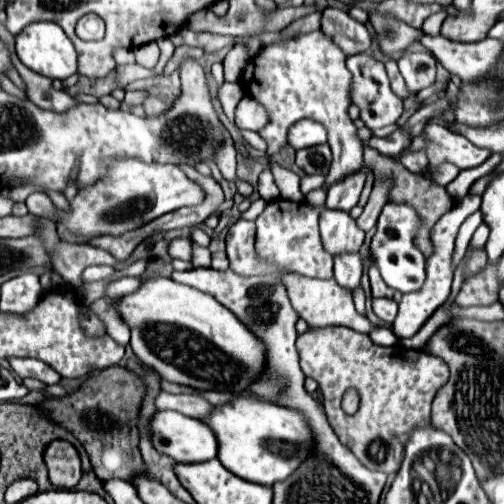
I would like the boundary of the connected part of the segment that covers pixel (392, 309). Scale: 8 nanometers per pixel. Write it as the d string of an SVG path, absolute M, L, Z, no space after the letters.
M374 299L372 309L374 309L376 317L382 319L384 323L392 323L398 313L398 305L392 299Z

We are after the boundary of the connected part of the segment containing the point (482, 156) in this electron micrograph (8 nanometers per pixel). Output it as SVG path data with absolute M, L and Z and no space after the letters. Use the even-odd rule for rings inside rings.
M430 123L426 125L424 131L430 139L430 145L426 147L426 155L430 163L450 161L460 169L470 169L470 167L478 167L492 155L490 149L476 147L466 137L452 133L442 125Z

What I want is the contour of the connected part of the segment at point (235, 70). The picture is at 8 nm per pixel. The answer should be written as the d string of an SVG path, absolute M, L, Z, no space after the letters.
M234 45L226 57L224 57L224 79L236 83L240 79L240 71L244 71L244 65L250 61L248 51L244 45Z

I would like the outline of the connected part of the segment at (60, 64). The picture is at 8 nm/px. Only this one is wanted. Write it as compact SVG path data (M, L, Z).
M32 23L20 35L16 35L16 53L20 61L50 79L66 79L76 73L76 49L66 33L56 23Z

